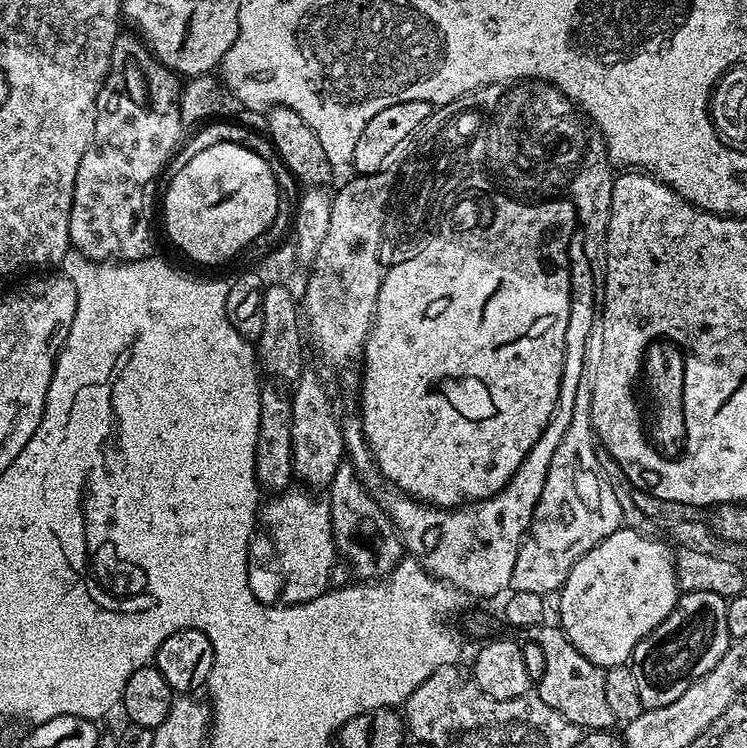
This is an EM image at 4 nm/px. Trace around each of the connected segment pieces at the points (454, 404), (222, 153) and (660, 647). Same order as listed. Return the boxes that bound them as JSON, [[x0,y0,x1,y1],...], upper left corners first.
[[358,198,578,508],[162,140,280,264],[630,592,730,708]]

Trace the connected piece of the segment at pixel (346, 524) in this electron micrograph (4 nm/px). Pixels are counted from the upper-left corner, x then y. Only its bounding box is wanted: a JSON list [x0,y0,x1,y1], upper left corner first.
[326,462,405,582]

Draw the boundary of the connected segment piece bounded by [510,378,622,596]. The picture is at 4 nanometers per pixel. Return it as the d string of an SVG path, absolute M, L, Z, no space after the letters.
M584 379L578 382L578 398L574 398L574 414L570 417L570 426L566 426L566 434L562 442L558 442L558 450L554 450L554 459L550 461L550 474L546 474L546 486L542 490L542 498L538 498L538 506L532 515L532 525L518 550L518 562L514 562L514 574L510 574L512 592L525 592L544 596L552 592L559 593L564 587L566 578L578 562L598 542L602 542L617 528L621 527L622 511L608 481L600 473L598 458L598 441L592 429L592 381Z

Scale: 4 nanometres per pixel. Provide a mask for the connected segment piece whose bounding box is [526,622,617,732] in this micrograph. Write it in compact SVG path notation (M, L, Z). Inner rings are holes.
M545 622L527 629L527 639L538 642L542 654L546 654L546 670L538 681L538 695L546 706L558 710L562 718L574 722L581 730L602 732L617 723L606 699L605 669L598 667L586 654L572 645L563 628L555 623Z

